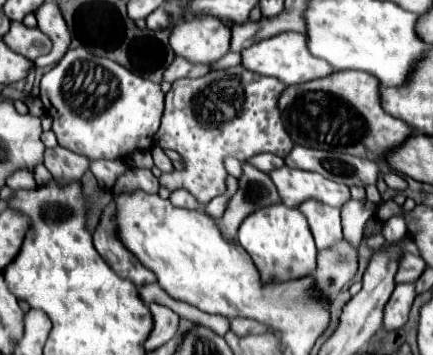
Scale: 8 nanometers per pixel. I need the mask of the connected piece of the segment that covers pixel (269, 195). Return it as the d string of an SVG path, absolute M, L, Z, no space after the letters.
M245 161L243 175L239 177L239 189L231 195L227 209L217 225L225 239L229 239L229 243L237 243L237 227L243 223L243 219L249 213L261 207L269 207L273 203L281 203L281 197L277 195L277 187L273 187L269 173L259 171Z

